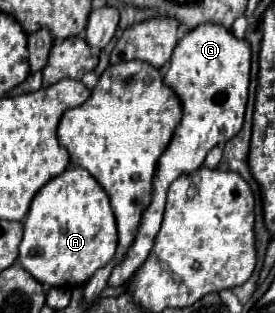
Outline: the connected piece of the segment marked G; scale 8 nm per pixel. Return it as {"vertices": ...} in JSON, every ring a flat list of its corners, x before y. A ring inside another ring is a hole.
{"vertices":[[198,25,196,29,186,33,174,47,170,65,164,73,164,83,174,93,178,93,178,99,182,103,182,121,178,123,170,145,158,159,152,183,152,201,144,209,146,213,142,213,138,231,126,251,126,257,114,267,110,275,108,285,112,287,120,287,148,257,154,237,162,225,170,183,182,175,194,173,198,167,202,167,212,147,224,145,242,129,250,83,250,45,246,39,236,39,228,29,220,25]]}

